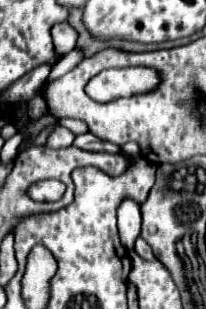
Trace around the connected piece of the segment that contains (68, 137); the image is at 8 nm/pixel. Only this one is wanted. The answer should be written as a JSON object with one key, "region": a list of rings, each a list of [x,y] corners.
{"region":[[[58,125],[58,127],[52,131],[52,135],[48,137],[48,143],[46,143],[46,145],[58,149],[58,147],[70,147],[72,141],[74,141],[74,133],[68,131],[66,127]]]}

